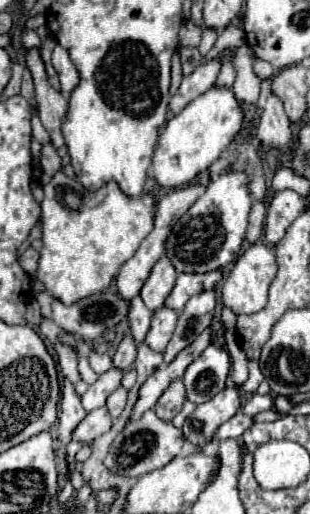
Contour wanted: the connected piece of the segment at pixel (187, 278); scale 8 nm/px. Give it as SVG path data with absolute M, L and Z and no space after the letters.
M213 270L207 274L179 274L175 288L173 288L171 296L167 298L165 306L173 308L175 312L181 312L189 298L193 298L205 290L213 290L215 284L221 280L223 280L221 270Z

